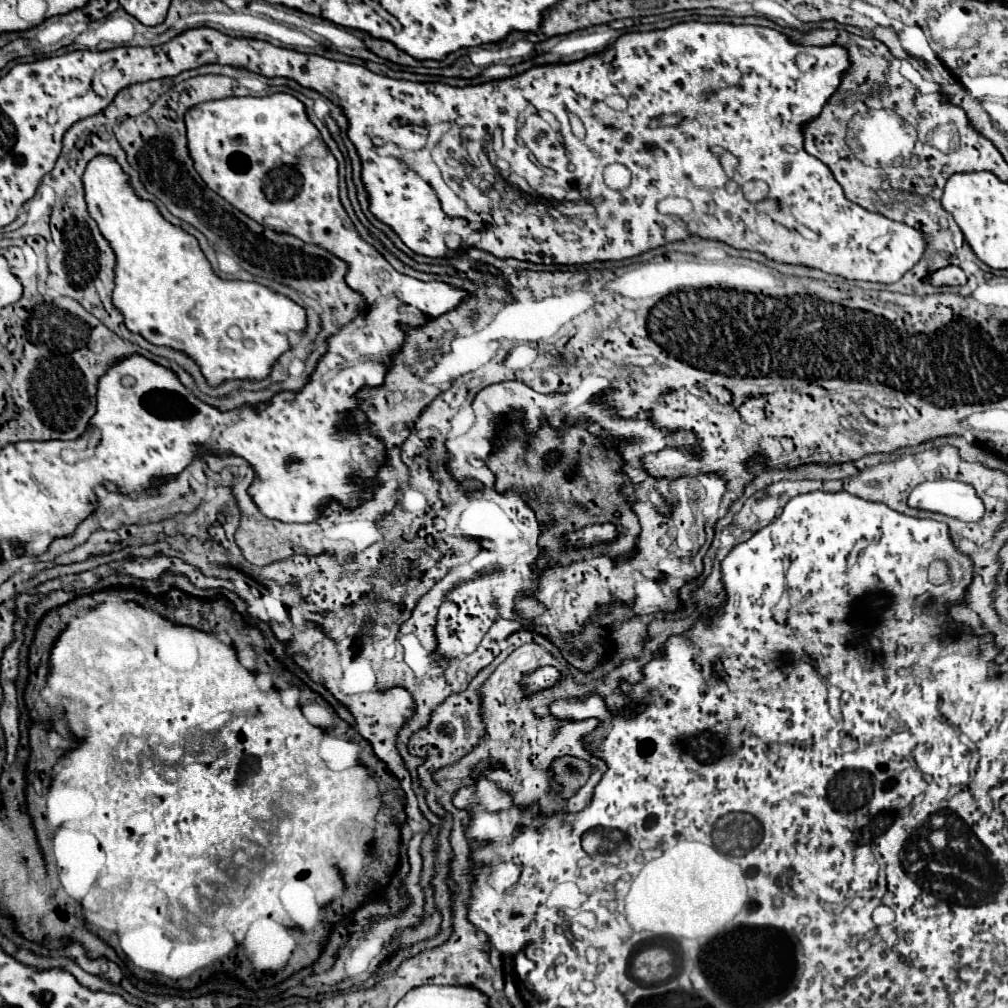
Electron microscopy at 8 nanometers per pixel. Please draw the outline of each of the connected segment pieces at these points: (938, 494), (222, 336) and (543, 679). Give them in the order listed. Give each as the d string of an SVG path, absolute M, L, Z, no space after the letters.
M927 481L909 495L909 507L941 513L961 521L979 521L985 507L971 485L961 481Z
M112 156L94 157L87 164L82 179L87 209L91 217L99 223L99 229L103 231L117 255L113 303L123 311L127 329L143 335L155 345L169 345L173 349L185 351L197 361L211 385L219 385L225 379L267 377L271 365L279 359L283 351L289 349L285 333L301 333L305 329L305 309L259 283L219 279L211 271L205 255L201 253L197 239L167 223L153 203L141 201L129 187L127 175L121 171Z
M541 667L533 673L527 673L527 677L523 679L523 685L527 685L529 691L537 691L553 685L557 679L559 679L559 671L555 667Z

